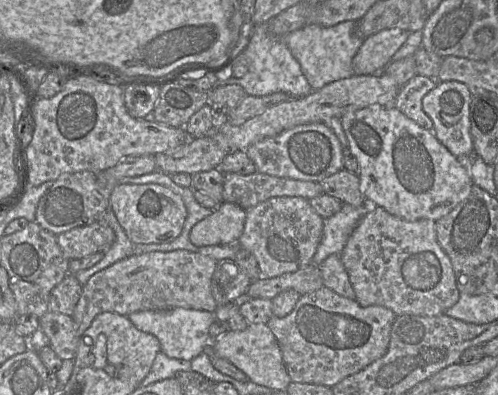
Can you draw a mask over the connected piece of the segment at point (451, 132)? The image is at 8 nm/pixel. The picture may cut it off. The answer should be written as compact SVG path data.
M458 81L439 82L422 101L424 112L434 123L434 135L459 160L474 154L471 135L470 104L473 95L467 85Z

